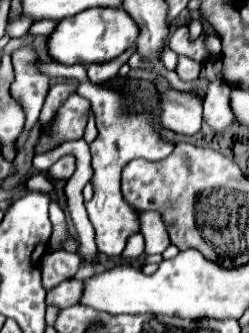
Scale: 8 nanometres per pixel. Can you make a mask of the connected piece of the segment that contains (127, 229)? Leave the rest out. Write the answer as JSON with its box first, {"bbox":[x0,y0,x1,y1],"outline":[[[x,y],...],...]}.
{"bbox":[38,62,168,256],"outline":[[[38,62],[38,70],[50,74],[50,78],[70,78],[78,82],[78,92],[92,102],[94,118],[96,118],[96,128],[98,128],[98,138],[90,144],[92,152],[92,184],[94,184],[94,198],[90,202],[84,202],[88,218],[96,230],[96,244],[98,250],[104,252],[106,256],[120,256],[128,236],[138,232],[138,212],[128,206],[120,194],[120,170],[134,158],[144,158],[148,162],[156,162],[168,156],[166,152],[166,140],[162,140],[156,132],[150,130],[150,124],[138,122],[134,126],[134,116],[130,110],[124,106],[124,98],[120,92],[114,88],[106,86],[96,86],[86,78],[86,68],[84,66],[64,66],[56,62]]]}

